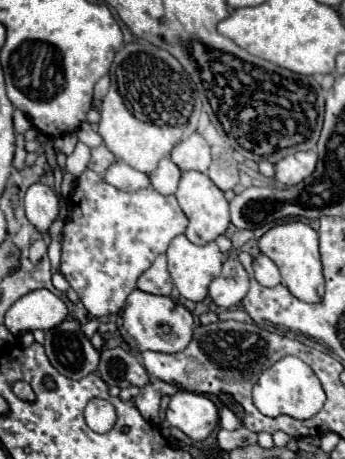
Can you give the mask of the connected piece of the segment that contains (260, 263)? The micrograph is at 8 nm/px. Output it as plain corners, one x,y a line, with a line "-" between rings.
259,253
253,259
253,271
255,271
255,279
263,285
263,287
275,287
281,283
281,275
277,265
263,253

